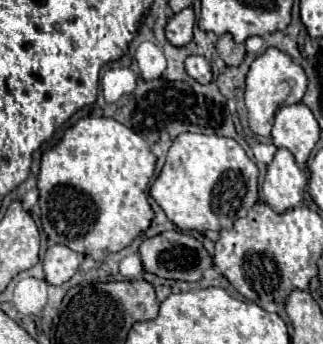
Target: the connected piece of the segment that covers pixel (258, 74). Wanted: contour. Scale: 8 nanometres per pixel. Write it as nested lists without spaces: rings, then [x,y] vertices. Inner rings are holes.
[[[268,48],[264,54],[260,54],[248,74],[246,74],[246,108],[248,108],[248,124],[250,130],[258,136],[268,138],[272,132],[274,124],[274,114],[276,110],[286,102],[286,104],[298,104],[306,92],[306,72],[302,70],[300,64],[292,60],[286,52],[278,48]]]

